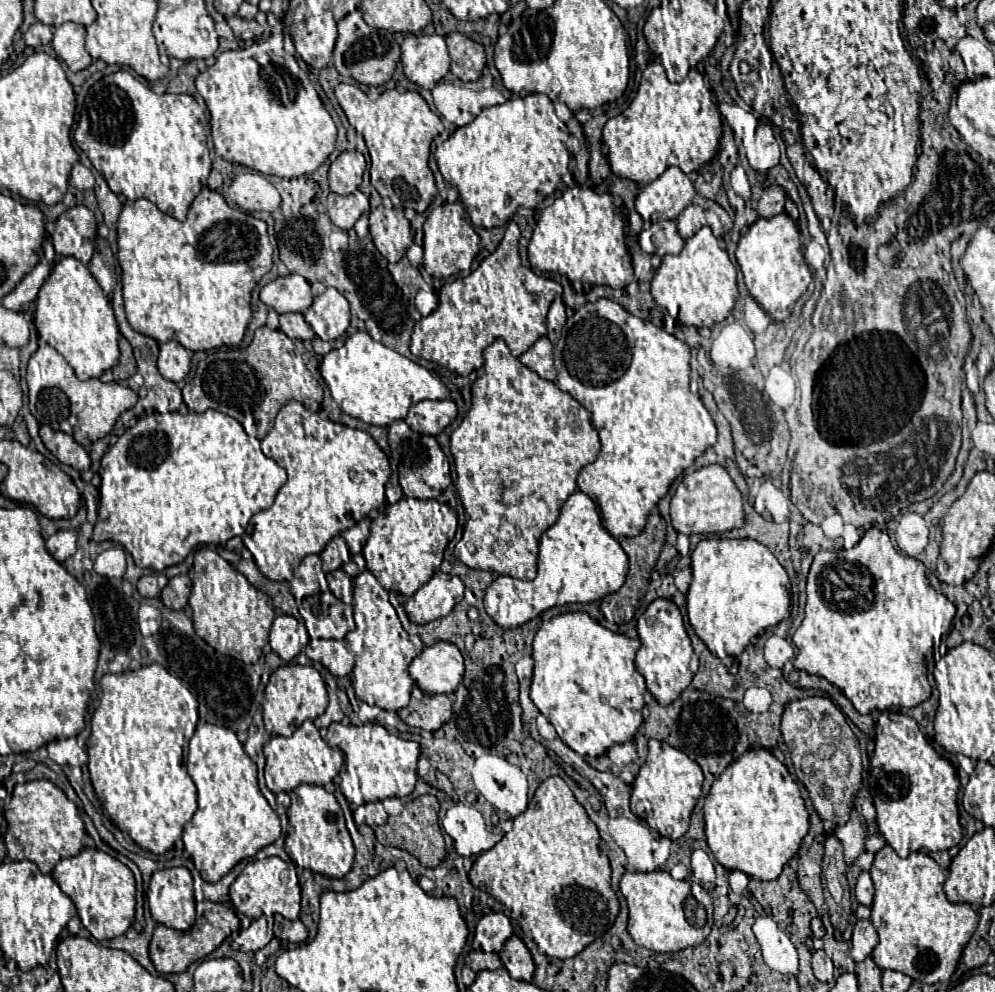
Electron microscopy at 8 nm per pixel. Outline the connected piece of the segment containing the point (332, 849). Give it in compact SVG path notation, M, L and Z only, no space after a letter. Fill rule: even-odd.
M301 784L289 792L291 806L287 810L291 830L285 840L285 850L289 858L299 868L309 868L325 878L343 878L353 868L355 848L345 826L343 810L337 798L321 786Z

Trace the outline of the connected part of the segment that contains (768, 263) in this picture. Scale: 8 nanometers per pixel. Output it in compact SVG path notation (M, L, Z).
M785 212L773 218L757 218L757 222L753 222L741 236L735 258L745 276L749 294L769 314L777 310L791 310L811 282L811 272L803 255L799 228Z

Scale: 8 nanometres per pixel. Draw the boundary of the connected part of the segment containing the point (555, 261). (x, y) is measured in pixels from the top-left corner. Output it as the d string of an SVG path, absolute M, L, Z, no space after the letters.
M579 184L567 188L559 198L555 198L551 206L543 208L541 218L529 240L529 262L541 272L559 272L567 276L577 292L582 292L586 284L611 286L615 290L631 284L633 266L631 254L625 246L625 220L624 216L617 212L611 194L597 194L591 188L583 188Z

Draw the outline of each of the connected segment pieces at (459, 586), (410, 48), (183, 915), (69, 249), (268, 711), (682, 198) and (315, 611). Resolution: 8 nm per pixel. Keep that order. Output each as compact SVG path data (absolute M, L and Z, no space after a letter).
M437 572L423 584L405 604L411 622L427 624L435 618L447 616L457 602L463 600L463 582L459 576Z
M407 36L401 44L401 64L405 76L431 90L449 72L449 54L445 38L433 36Z
M187 868L159 870L151 876L147 902L151 916L173 930L187 930L195 922L193 878Z
M73 206L55 222L53 246L59 256L75 256L87 264L93 256L97 222L89 208Z
M289 664L283 668L277 668L269 684L265 688L265 700L263 700L263 720L265 720L265 730L269 734L277 736L291 736L305 720L315 720L321 716L327 708L327 690L321 674L313 666L299 666L299 664Z
M671 166L639 192L635 208L647 222L673 220L693 198L695 188L691 180L677 166Z
M330 591L321 594L320 602L321 607L315 608L315 596L311 596L299 606L311 639L344 639L355 629L351 605L345 605Z

